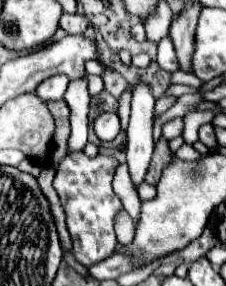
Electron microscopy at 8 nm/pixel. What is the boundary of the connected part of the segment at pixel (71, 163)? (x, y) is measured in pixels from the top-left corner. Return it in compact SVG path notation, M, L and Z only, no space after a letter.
M75 152L75 156L65 156L61 160L53 180L53 188L67 216L65 222L73 240L73 256L87 268L109 258L117 246L115 216L123 210L119 196L111 188L117 166L119 162L115 156L99 154L95 158L89 158L83 152Z

